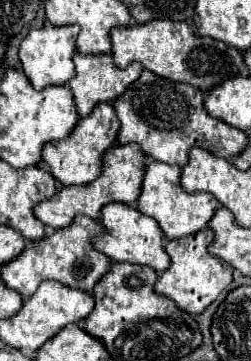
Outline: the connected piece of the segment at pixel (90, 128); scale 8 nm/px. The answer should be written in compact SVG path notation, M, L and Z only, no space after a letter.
M100 102L94 106L90 116L80 118L74 126L74 130L68 134L64 140L48 142L42 148L42 162L48 166L50 174L54 180L58 180L62 186L72 186L72 184L88 184L96 180L96 176L102 170L102 154L116 144L116 134L118 134L120 122L114 116L114 108L108 102Z

